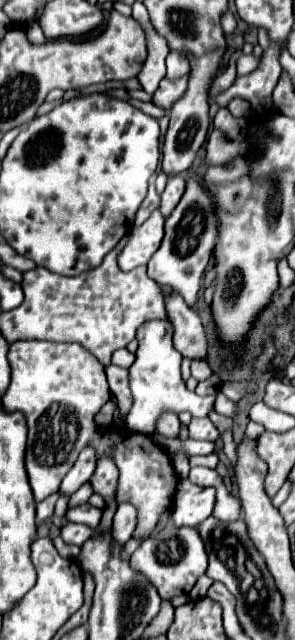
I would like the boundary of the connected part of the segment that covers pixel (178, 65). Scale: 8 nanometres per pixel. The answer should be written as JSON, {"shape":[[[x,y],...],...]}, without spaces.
{"shape":[[[172,51],[166,57],[166,79],[180,79],[190,71],[188,67],[188,59],[186,55],[180,55],[176,51]]]}

